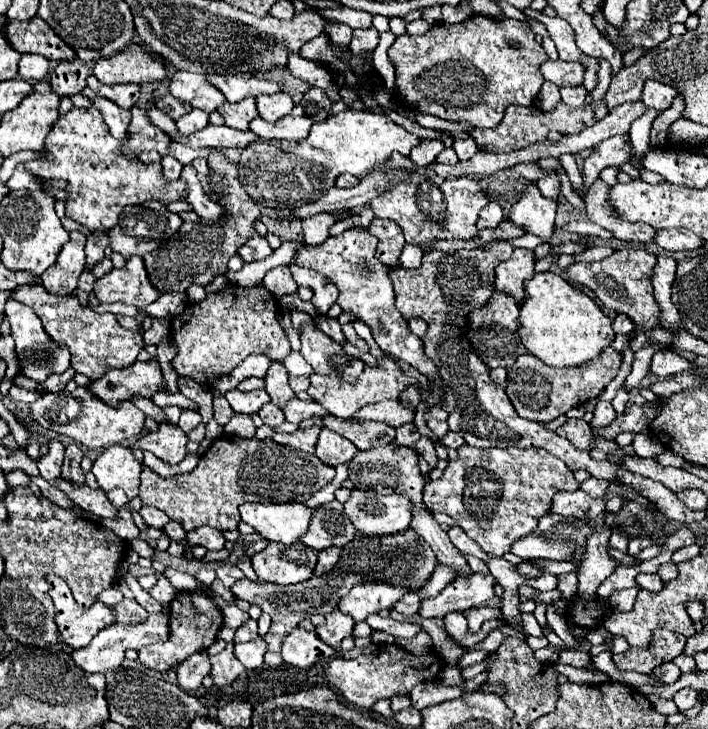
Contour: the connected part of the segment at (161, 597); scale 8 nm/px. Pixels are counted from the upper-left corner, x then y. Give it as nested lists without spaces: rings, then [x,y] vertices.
[[[161,574],[159,580],[157,580],[157,584],[149,590],[149,594],[151,594],[157,602],[165,604],[165,602],[171,602],[171,600],[173,600],[173,596],[177,594],[177,590],[175,590],[173,584],[171,584],[169,580],[165,580],[165,576]]]

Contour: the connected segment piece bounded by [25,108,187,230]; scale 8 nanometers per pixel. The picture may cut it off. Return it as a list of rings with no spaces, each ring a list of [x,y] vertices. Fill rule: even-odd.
[[[73,108],[61,116],[47,134],[45,148],[47,156],[27,162],[25,170],[41,180],[67,180],[67,216],[89,230],[109,230],[129,204],[147,200],[171,204],[187,198],[187,182],[183,178],[171,182],[165,180],[159,164],[145,166],[141,160],[127,160],[121,152],[121,144],[115,142],[103,116],[95,108]]]

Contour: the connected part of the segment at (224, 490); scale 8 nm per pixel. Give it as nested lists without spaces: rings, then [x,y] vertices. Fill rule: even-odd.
[[[223,434],[201,456],[195,470],[161,478],[149,466],[141,470],[139,498],[143,506],[163,510],[171,520],[179,520],[183,528],[195,530],[197,526],[211,526],[221,532],[235,530],[239,524],[239,504],[243,502],[305,502],[317,490],[335,478],[335,468],[323,464],[315,454],[279,446],[275,440],[241,438]]]

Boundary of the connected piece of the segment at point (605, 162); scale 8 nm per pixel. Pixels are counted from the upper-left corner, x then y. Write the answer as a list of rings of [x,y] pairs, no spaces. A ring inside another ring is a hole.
[[[615,136],[615,138],[607,138],[607,142],[601,142],[595,152],[585,160],[585,166],[583,166],[583,192],[579,194],[585,194],[591,184],[599,178],[599,172],[607,166],[619,166],[619,164],[625,164],[629,162],[633,156],[633,150],[629,146],[629,138],[627,136]]]

